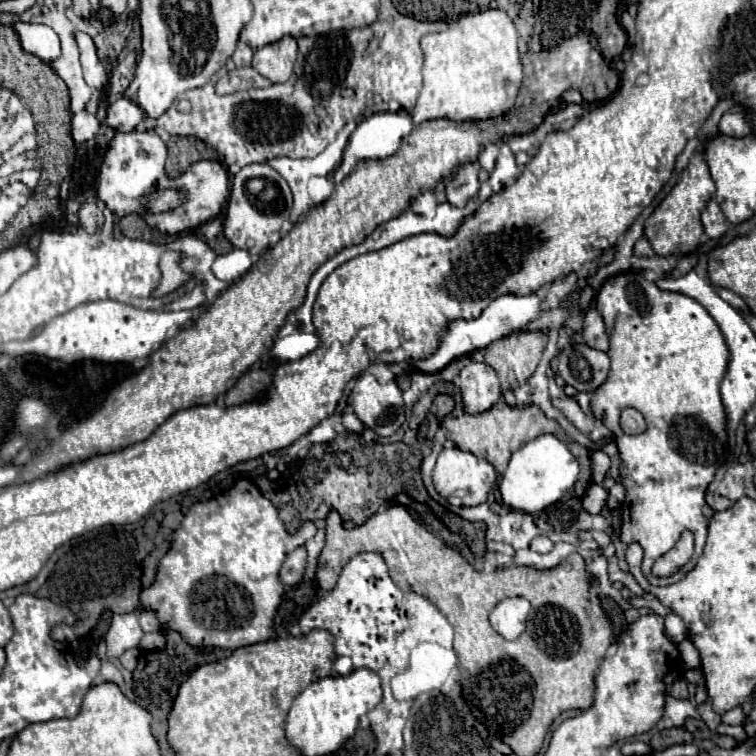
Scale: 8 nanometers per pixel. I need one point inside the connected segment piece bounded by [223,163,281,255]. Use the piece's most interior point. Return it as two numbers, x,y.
246,226

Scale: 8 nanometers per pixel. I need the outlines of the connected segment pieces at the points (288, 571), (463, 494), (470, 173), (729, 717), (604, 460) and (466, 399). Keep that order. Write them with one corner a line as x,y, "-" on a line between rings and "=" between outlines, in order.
297,547
295,551
291,551
281,567
281,581
285,585
297,585
303,579
305,573
305,565
307,565
307,551
305,547
=
445,447
439,453
437,465
433,469
435,489
451,505
467,505
467,507
471,507
471,505
479,505
479,503
487,501
487,493
495,485
495,481
497,481
497,473
495,473
493,465
489,461
483,461
483,459
475,457
473,453
461,451
457,447
=
467,163
467,165
457,169
457,175
451,181
447,181
447,201
453,207
463,209
467,205
467,201
477,195
477,191
479,191
479,179
477,179
479,169
481,169
479,163
=
737,705
735,709
727,711
721,715
721,721
727,723
727,725
743,725
745,723
745,713
743,713
743,707
=
597,449
597,451
591,453
591,463
593,463
593,481
601,483
603,477
607,475
609,467
611,467
611,461
609,461
609,457
601,449
=
469,363
461,369
461,395
465,413
483,413
501,399
497,373
485,363

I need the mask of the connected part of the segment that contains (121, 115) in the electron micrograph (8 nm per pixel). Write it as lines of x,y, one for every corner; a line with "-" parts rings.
127,97
117,99
115,103
111,103
111,109
107,109
107,125
111,125
115,131
121,133
133,131
143,119
145,111

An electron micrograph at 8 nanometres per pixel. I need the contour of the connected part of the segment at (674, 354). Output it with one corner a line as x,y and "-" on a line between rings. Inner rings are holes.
637,271
611,277
595,298
596,309
611,337
607,351
611,371
609,379
591,397
591,411
617,439
621,483
627,489
621,541
639,543
645,549
643,575
651,585
671,585
695,567
707,539
707,517
703,515
705,491
727,455
727,415
719,385
727,371
729,349
719,325
701,303
683,293
661,291
-
623,407
635,407
643,413
647,419
643,435
625,435
621,431
619,413
-
675,413
703,413
715,433
699,419
679,417
669,427
671,445
667,445
667,421
-
683,531
693,531
695,535
691,565
681,567
671,577
655,577
651,573
653,563
679,541

